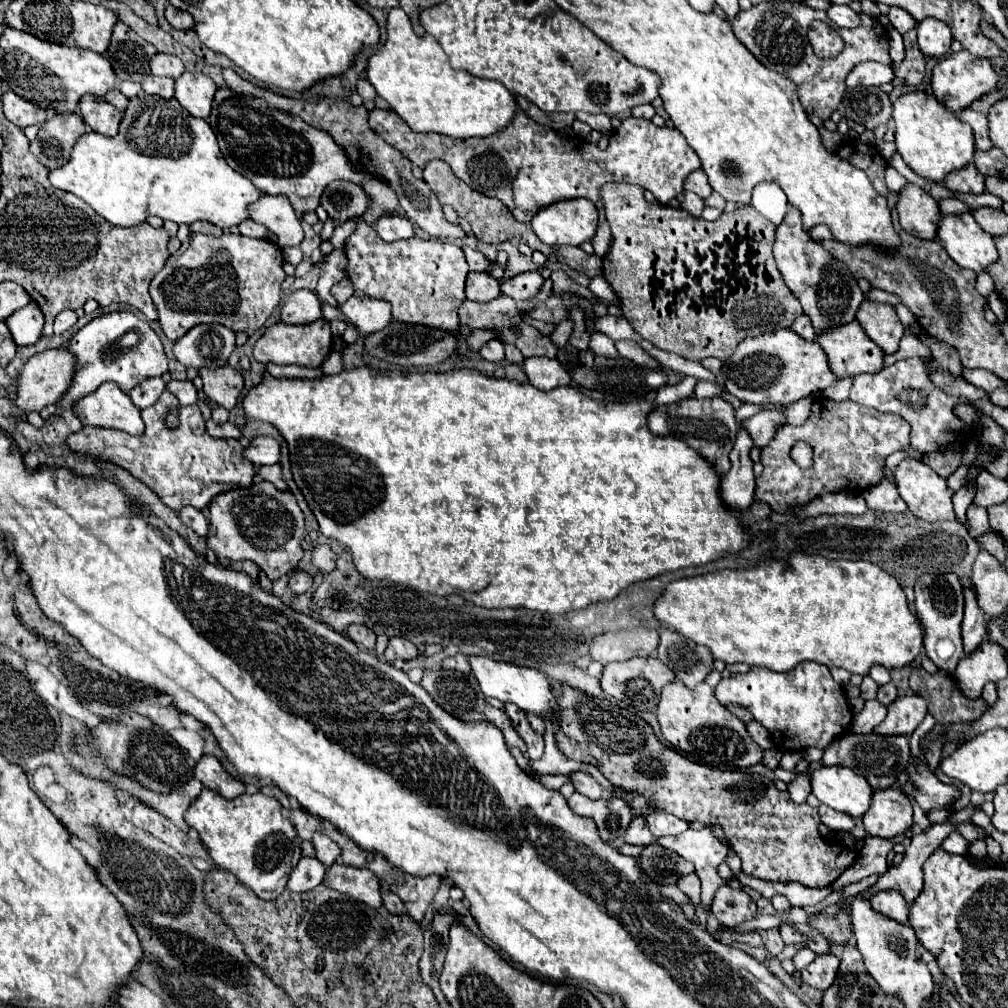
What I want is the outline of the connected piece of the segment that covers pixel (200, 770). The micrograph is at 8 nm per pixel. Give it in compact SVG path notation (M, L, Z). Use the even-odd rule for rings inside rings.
M205 754L197 762L195 778L199 778L203 782L203 786L211 788L213 792L221 794L223 798L235 798L245 792L245 784L241 780L229 776L225 772L225 768L221 766L221 762L211 754Z

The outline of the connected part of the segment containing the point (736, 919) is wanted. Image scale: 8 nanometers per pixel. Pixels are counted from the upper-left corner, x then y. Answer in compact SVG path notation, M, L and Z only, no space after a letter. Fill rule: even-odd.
M721 884L715 892L711 912L725 926L739 926L755 918L757 904L749 898L747 892L735 890L729 884Z

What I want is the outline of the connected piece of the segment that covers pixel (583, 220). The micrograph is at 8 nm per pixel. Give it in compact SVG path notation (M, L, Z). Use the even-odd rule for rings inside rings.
M561 200L543 208L531 226L547 246L581 246L595 236L597 208L589 200Z

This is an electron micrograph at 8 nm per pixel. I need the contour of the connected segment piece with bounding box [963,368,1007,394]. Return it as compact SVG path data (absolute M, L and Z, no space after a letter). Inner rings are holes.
M963 368L963 378L967 382L975 384L977 388L983 388L987 394L991 394L995 388L1007 388L1005 380L997 378L991 372L985 372L985 370L973 370L973 372L969 372L969 368Z

